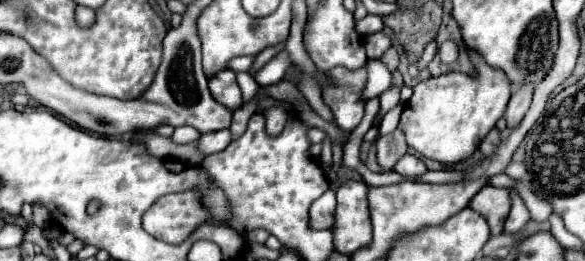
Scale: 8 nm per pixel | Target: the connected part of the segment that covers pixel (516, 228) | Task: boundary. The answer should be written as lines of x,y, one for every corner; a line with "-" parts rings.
511,194
511,200
513,200
513,206
511,206
511,212
509,212
509,216
505,220
505,226
503,226
503,232
505,234
517,234
529,222
529,210
521,202
521,198
515,196
515,194

